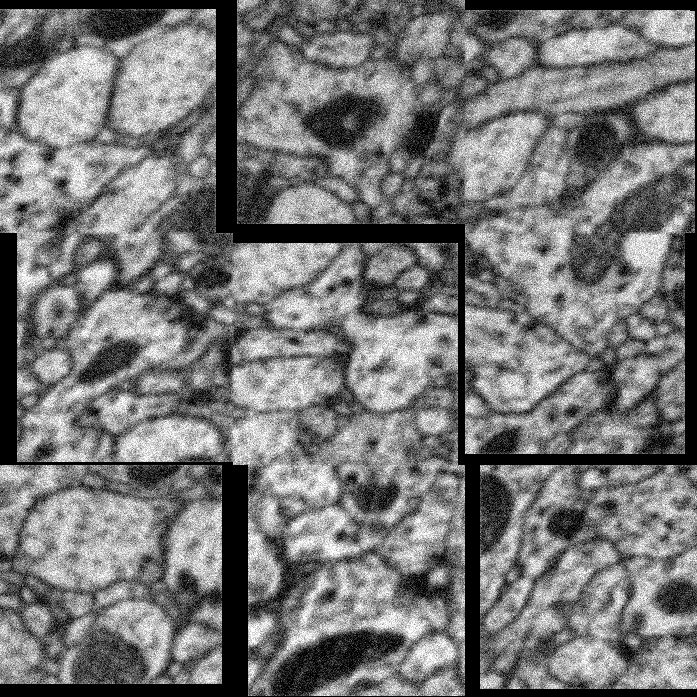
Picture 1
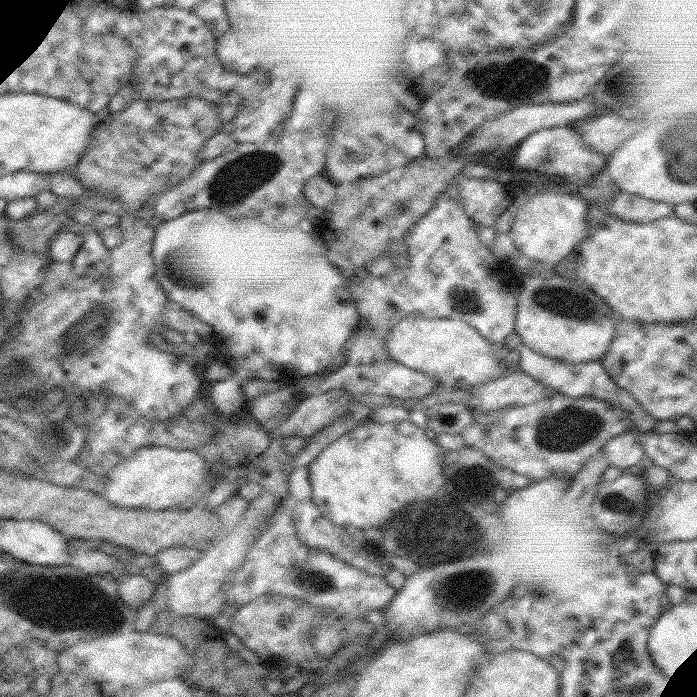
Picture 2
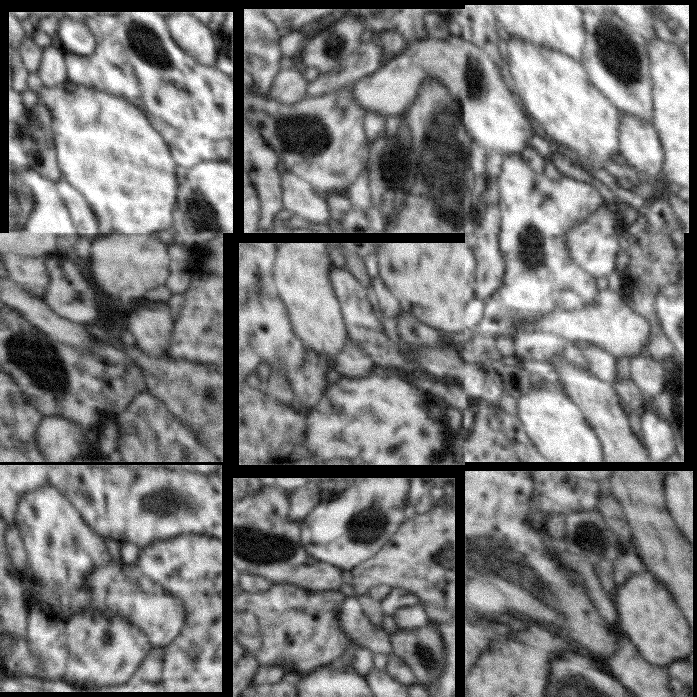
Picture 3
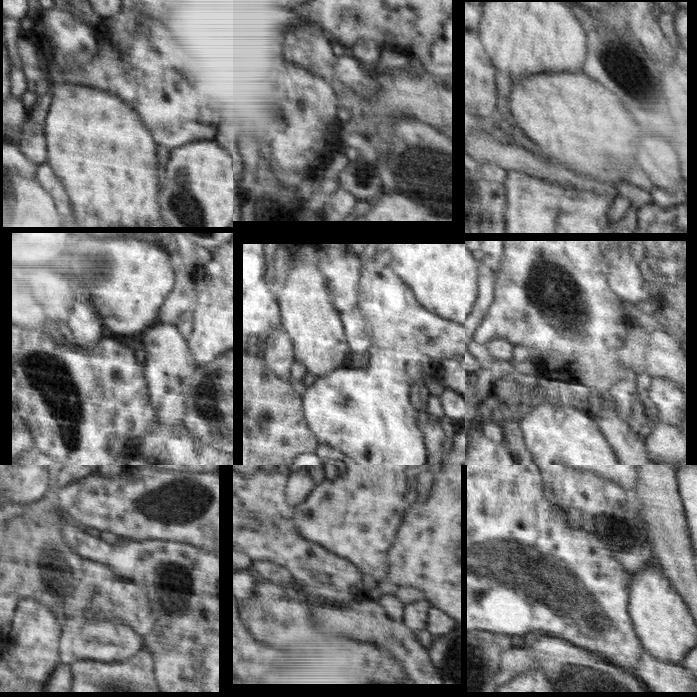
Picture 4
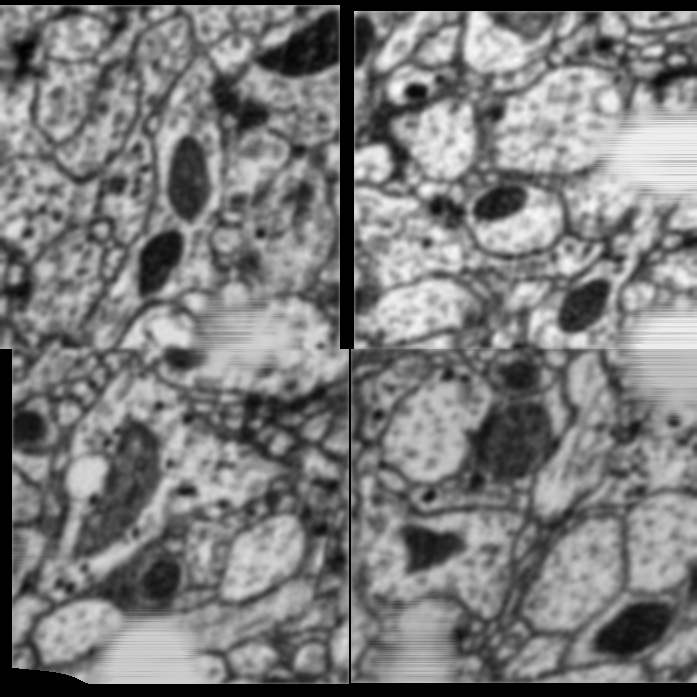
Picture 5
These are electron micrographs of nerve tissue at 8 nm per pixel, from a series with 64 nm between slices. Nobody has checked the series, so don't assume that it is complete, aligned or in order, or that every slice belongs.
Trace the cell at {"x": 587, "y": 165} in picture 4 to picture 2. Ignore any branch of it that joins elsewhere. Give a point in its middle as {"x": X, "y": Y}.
{"x": 429, "y": 676}

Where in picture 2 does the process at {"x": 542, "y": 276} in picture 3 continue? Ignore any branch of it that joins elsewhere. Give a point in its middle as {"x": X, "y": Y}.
{"x": 278, "y": 562}

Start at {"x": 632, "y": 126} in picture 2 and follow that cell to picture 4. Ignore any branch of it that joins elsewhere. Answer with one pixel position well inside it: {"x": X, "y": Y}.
{"x": 54, "y": 292}

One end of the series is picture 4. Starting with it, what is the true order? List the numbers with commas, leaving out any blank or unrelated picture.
4, 1, 5, 3, 2

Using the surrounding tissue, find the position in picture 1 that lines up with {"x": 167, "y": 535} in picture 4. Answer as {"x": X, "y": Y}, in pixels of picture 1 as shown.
{"x": 519, "y": 523}

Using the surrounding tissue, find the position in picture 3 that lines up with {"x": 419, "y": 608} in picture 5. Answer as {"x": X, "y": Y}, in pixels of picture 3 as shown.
{"x": 588, "y": 258}

